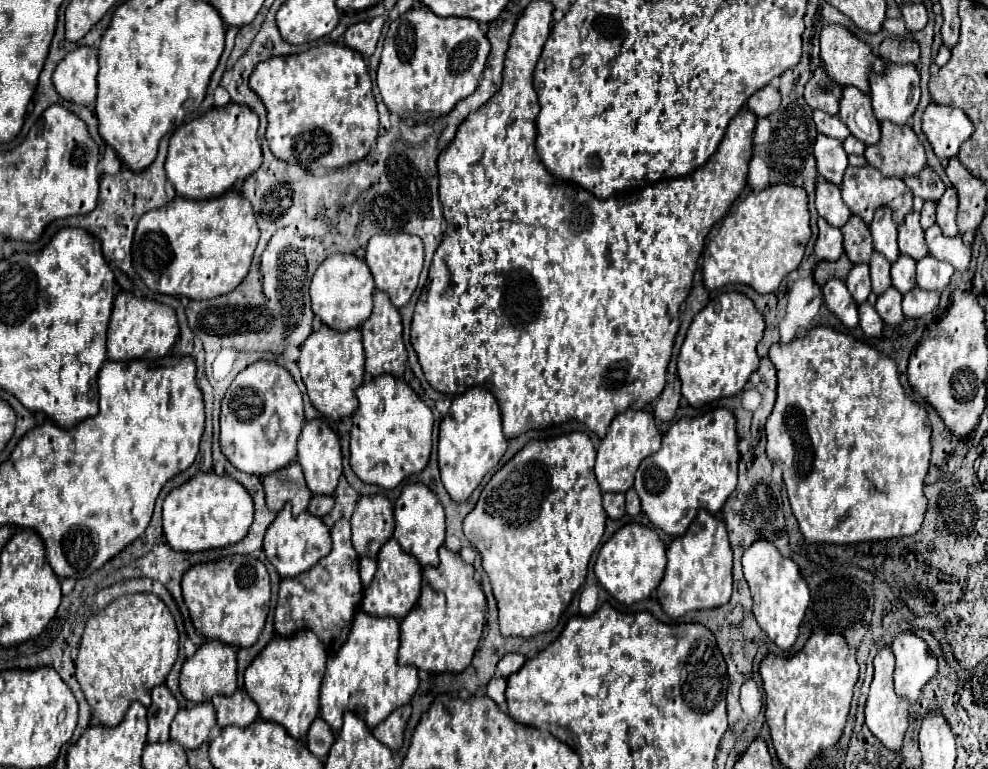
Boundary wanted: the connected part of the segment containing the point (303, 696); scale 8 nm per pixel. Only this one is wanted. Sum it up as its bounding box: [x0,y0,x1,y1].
[244,630,326,740]

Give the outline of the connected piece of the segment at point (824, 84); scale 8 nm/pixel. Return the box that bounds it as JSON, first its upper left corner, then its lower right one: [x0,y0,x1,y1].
[804,66,842,114]

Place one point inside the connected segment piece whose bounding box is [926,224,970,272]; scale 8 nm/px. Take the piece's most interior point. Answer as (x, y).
(952, 250)

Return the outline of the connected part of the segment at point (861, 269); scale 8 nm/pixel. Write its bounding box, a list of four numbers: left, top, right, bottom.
[846,264,870,304]

